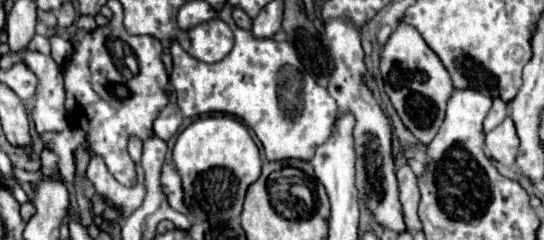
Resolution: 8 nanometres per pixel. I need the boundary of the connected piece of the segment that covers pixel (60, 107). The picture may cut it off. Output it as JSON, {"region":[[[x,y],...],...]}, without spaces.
{"region":[[[28,52],[24,60],[38,78],[34,110],[32,110],[38,112],[38,122],[36,122],[38,134],[50,130],[64,130],[68,126],[68,118],[64,108],[66,90],[64,90],[62,68],[52,60],[52,56],[44,56],[40,52]]]}

